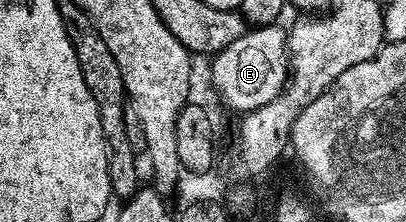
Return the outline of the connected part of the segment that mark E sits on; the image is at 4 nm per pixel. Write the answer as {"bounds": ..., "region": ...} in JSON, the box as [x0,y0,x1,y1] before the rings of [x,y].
{"bounds":[211,25,290,114],"region":[[[282,25],[252,27],[245,35],[216,53],[211,64],[211,84],[233,108],[246,114],[277,98],[286,87],[290,73],[287,33]]]}

